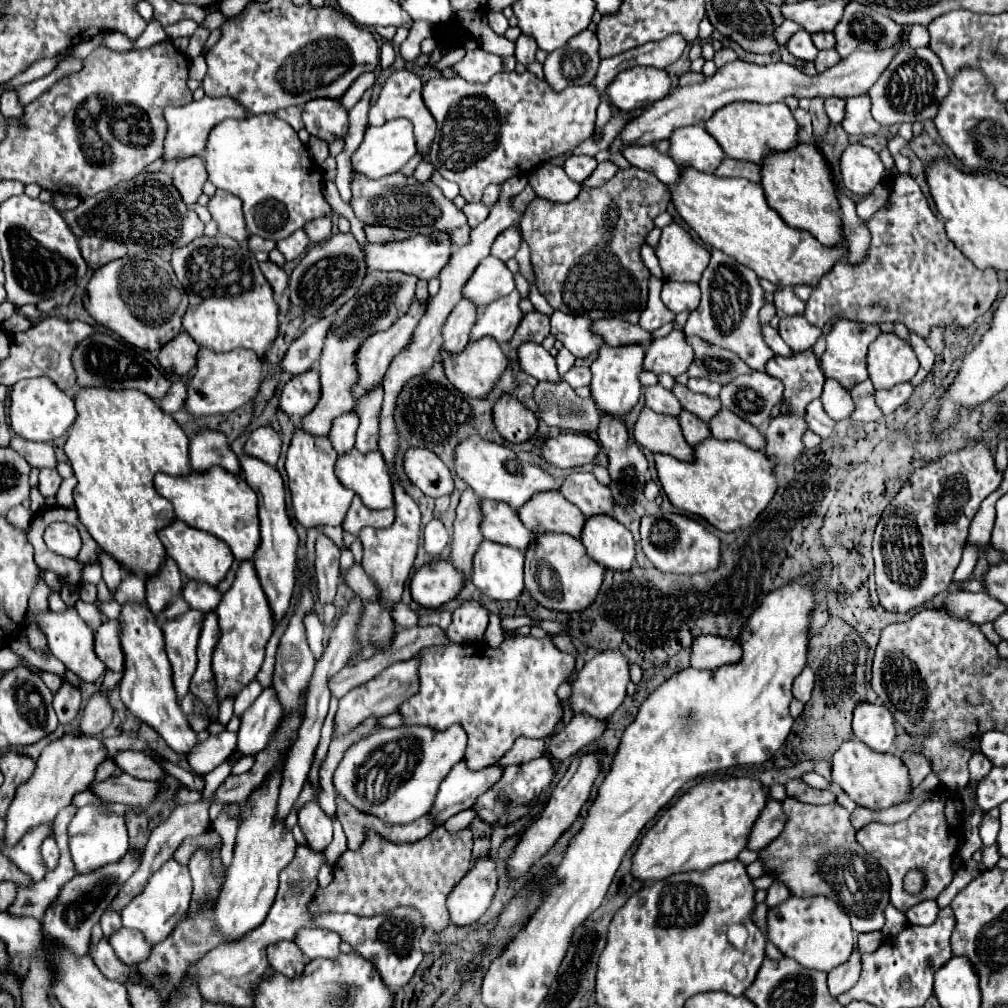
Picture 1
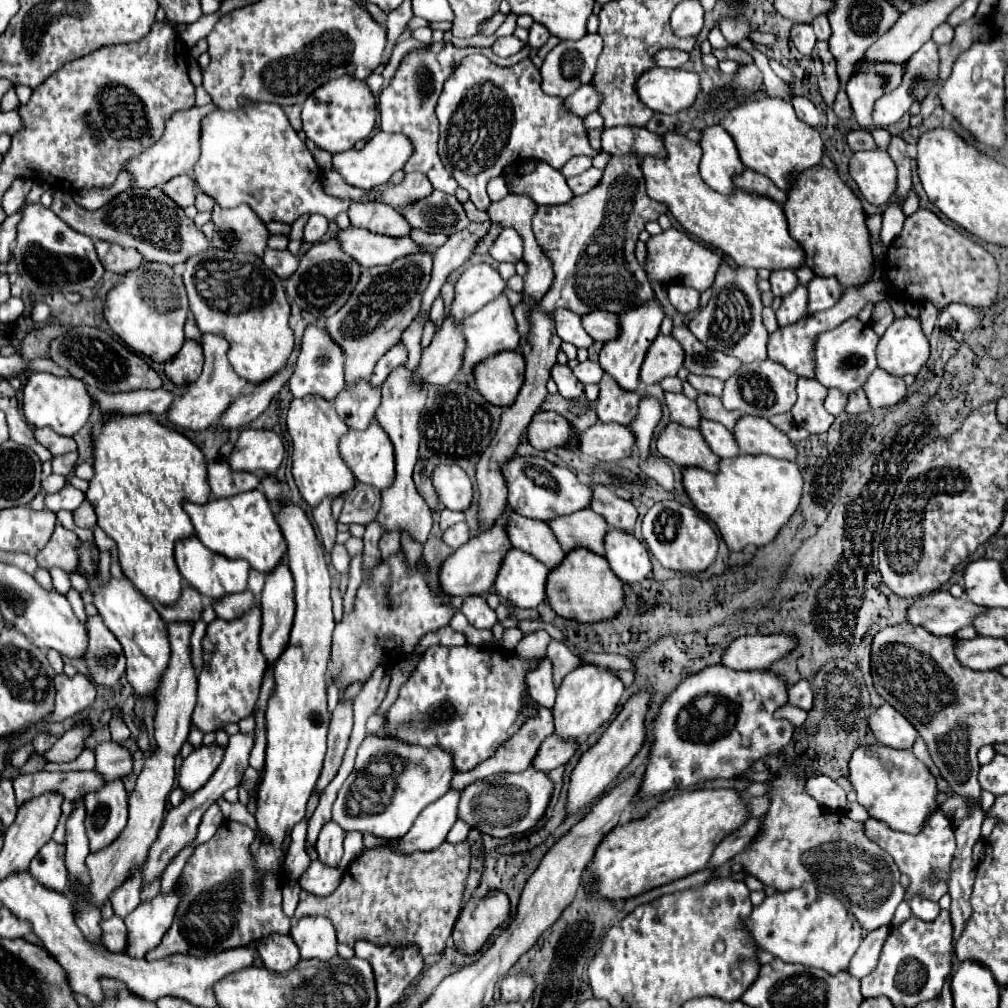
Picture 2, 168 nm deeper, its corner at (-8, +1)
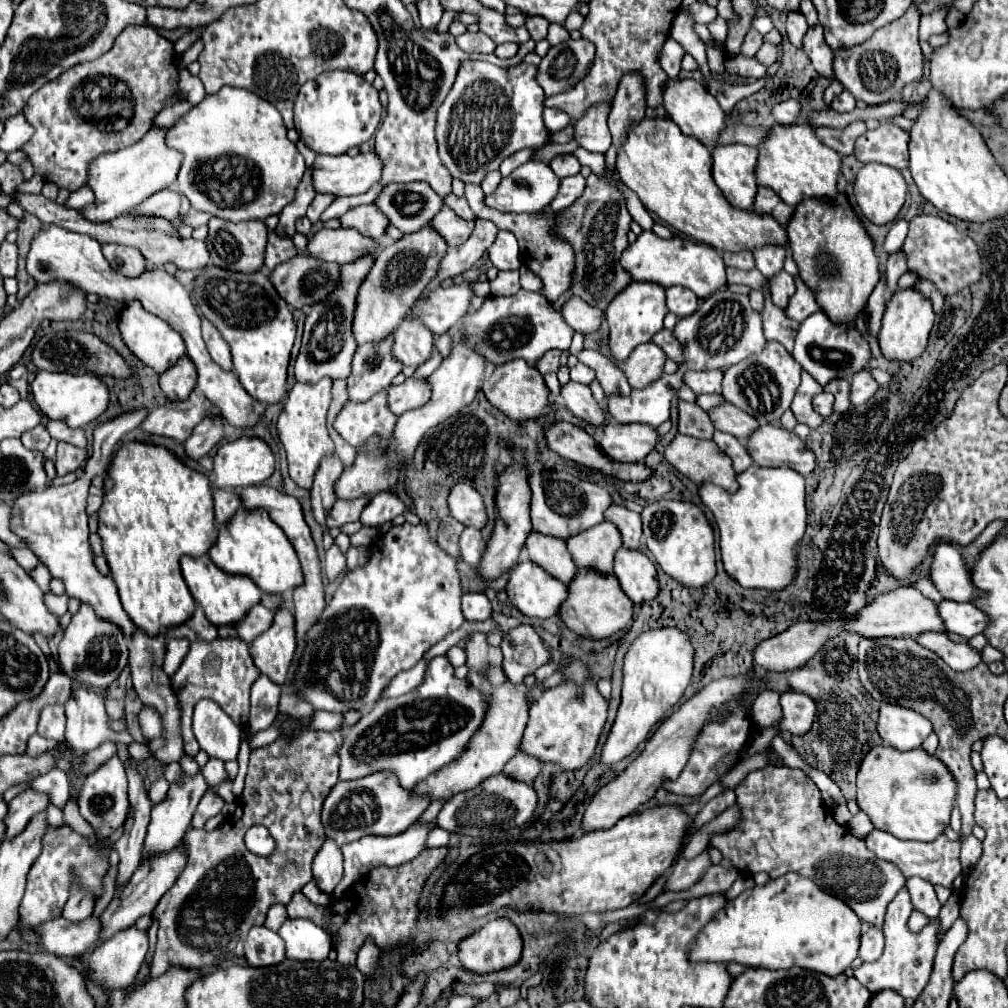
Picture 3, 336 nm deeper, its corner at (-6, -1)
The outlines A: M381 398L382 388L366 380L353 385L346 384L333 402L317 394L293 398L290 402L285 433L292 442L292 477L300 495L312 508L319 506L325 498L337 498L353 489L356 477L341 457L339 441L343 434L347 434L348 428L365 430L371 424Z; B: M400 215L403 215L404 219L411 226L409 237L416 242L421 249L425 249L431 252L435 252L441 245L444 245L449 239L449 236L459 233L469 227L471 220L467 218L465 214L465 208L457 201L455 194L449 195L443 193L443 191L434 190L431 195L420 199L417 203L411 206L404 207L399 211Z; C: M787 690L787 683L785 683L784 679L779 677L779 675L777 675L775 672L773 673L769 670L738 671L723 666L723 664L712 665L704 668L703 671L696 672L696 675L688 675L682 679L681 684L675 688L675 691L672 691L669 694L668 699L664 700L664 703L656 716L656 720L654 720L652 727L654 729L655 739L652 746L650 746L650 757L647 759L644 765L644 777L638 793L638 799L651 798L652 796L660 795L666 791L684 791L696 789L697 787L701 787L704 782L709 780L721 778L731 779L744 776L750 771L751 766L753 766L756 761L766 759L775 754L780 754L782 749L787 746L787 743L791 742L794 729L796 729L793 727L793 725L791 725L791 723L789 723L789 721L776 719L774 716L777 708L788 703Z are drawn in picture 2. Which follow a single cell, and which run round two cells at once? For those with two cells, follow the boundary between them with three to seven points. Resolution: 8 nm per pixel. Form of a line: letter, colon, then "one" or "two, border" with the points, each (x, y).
A: two, border (333, 402), (335, 413), (348, 427)
B: two, border (411, 227), (418, 227), (429, 232), (442, 232), (448, 237)
C: one

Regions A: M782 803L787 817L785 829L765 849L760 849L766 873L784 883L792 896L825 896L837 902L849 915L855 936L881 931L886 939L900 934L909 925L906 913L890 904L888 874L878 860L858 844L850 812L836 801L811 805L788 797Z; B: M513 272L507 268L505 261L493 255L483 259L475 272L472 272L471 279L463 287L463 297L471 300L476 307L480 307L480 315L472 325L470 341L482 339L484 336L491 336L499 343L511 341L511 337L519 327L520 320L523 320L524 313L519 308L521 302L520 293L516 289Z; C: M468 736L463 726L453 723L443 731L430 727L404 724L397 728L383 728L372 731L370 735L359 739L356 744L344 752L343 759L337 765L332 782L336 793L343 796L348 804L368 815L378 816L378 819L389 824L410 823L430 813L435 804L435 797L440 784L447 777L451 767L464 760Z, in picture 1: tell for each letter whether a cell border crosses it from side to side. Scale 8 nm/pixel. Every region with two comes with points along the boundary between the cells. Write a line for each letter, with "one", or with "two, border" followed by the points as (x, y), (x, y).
A: two, border (889, 904), (883, 911), (885, 920), (882, 928), (879, 930)
B: two, border (515, 289), (498, 297), (481, 308)
C: one

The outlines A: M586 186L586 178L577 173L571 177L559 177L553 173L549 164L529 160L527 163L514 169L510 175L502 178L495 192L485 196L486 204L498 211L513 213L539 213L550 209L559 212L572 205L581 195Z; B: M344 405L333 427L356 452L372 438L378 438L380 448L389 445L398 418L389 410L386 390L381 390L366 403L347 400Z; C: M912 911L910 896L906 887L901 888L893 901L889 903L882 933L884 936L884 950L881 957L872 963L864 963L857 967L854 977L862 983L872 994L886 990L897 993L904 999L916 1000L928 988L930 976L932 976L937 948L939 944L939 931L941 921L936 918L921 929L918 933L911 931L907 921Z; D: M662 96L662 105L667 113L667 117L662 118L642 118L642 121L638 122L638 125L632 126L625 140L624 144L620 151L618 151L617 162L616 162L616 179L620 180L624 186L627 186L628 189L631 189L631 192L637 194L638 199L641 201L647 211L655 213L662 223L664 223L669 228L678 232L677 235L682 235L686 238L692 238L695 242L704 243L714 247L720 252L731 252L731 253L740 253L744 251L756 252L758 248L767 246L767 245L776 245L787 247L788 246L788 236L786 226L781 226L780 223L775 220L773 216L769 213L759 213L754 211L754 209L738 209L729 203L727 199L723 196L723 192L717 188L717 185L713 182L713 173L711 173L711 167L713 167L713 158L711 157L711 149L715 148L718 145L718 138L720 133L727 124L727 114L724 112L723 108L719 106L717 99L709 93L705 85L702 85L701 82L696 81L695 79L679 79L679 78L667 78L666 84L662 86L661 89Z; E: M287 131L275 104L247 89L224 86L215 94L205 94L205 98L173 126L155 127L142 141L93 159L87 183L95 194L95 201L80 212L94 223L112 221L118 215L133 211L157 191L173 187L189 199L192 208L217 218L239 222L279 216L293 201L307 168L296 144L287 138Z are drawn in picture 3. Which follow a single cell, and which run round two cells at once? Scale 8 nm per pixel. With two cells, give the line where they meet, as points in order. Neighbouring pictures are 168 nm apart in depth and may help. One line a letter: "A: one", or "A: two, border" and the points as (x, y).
A: two, border (560, 180), (557, 194), (552, 199), (549, 208)
B: one
C: one
D: two, border (666, 118), (670, 118), (685, 133), (695, 136), (711, 148)
E: two, border (170, 127), (165, 139), (183, 157), (176, 178), (173, 181), (173, 186)

